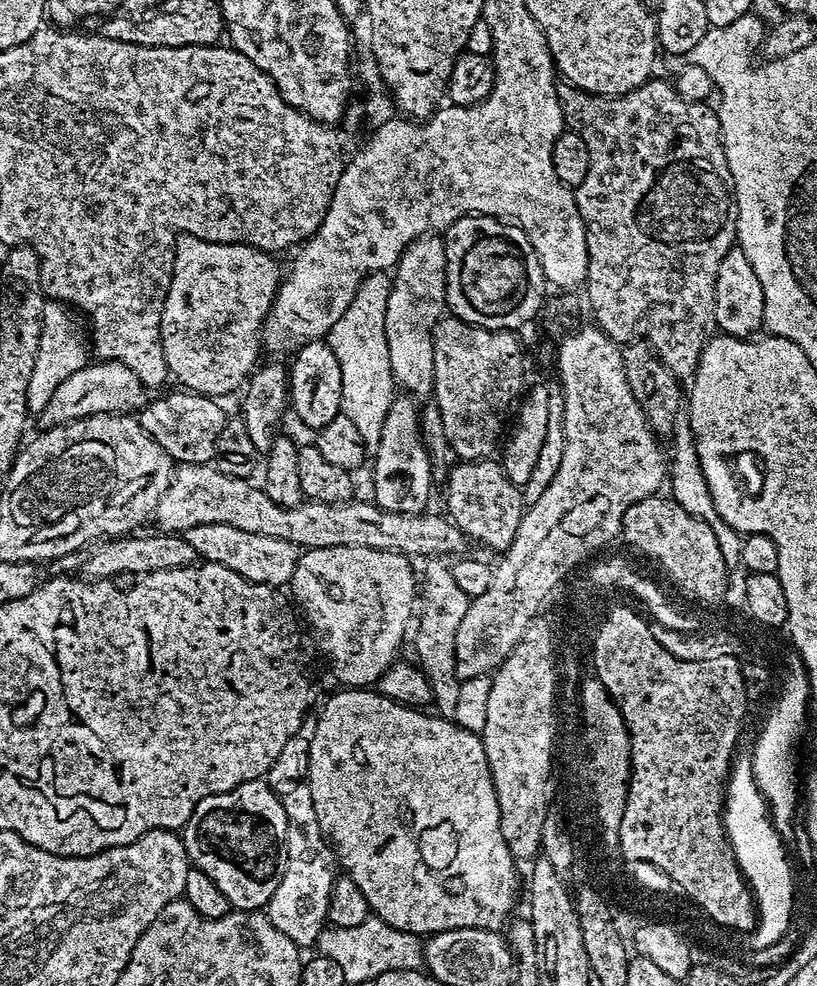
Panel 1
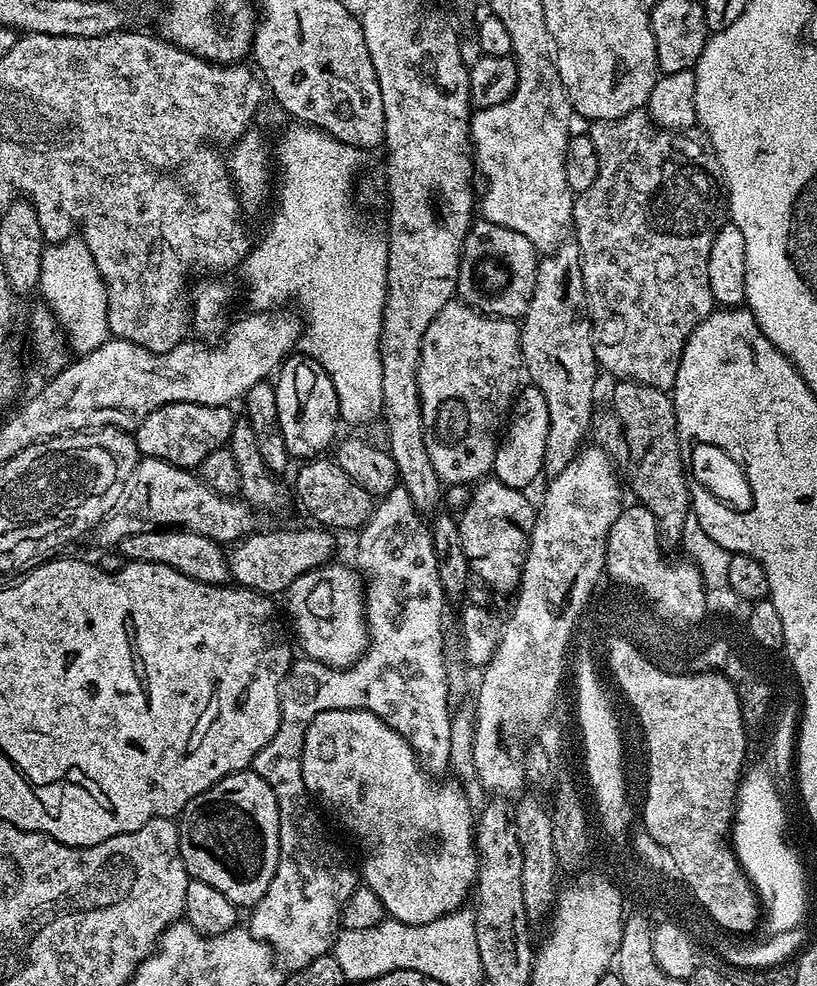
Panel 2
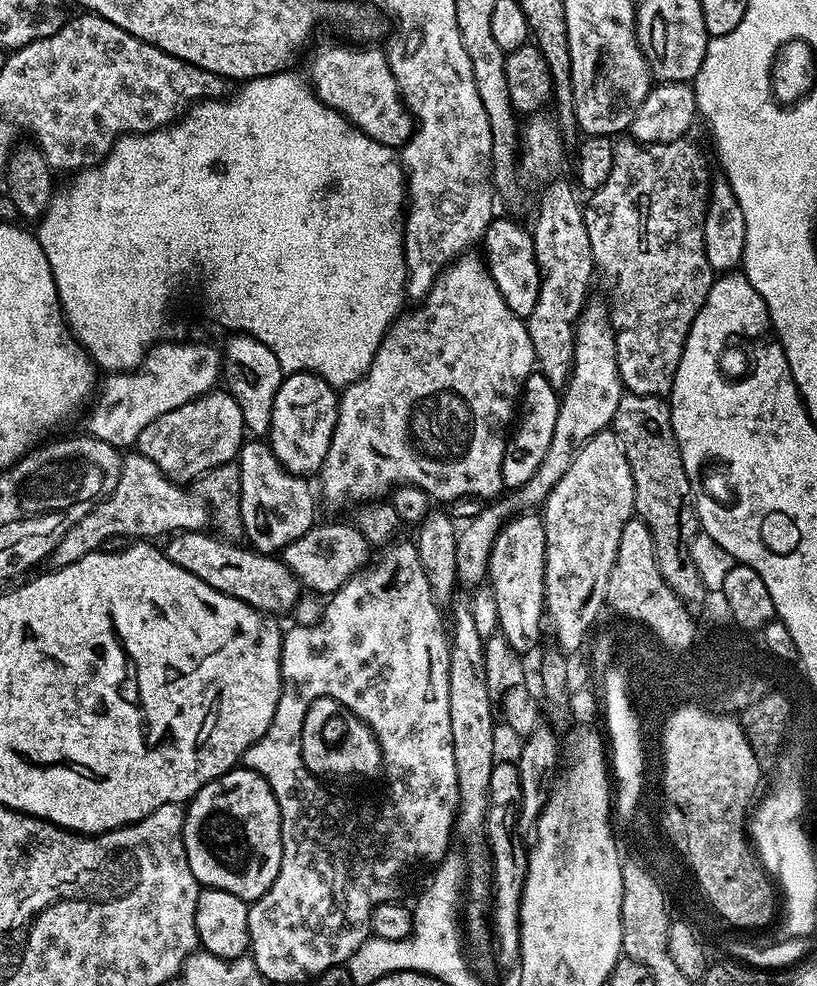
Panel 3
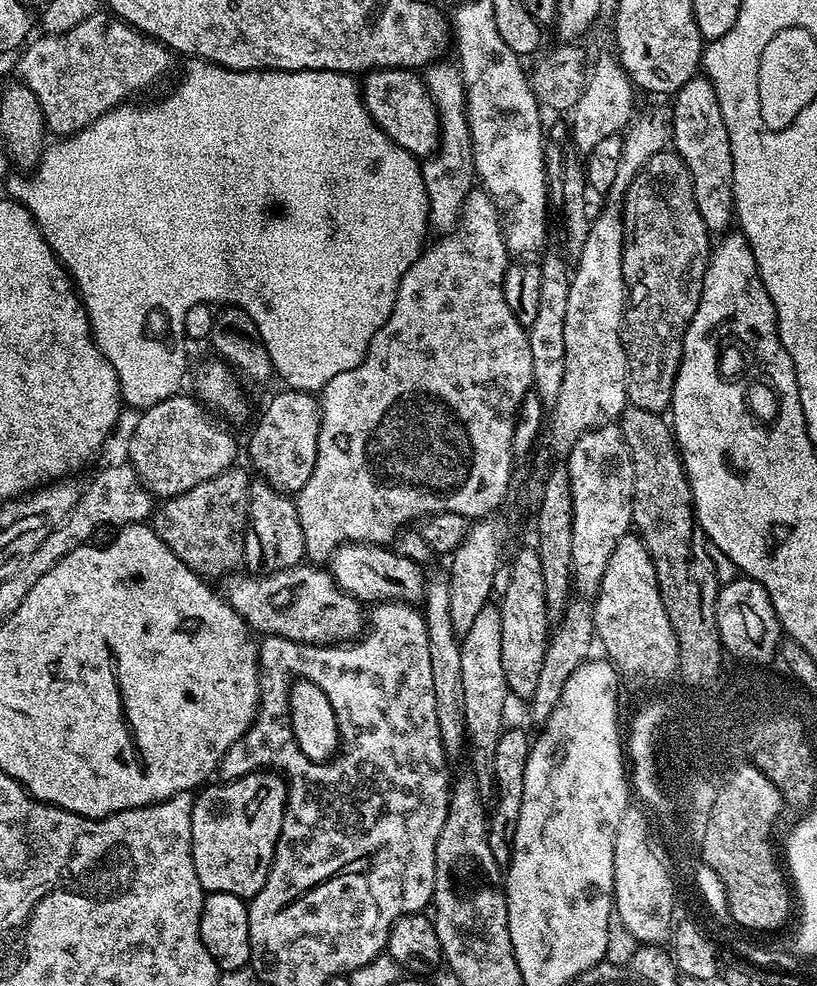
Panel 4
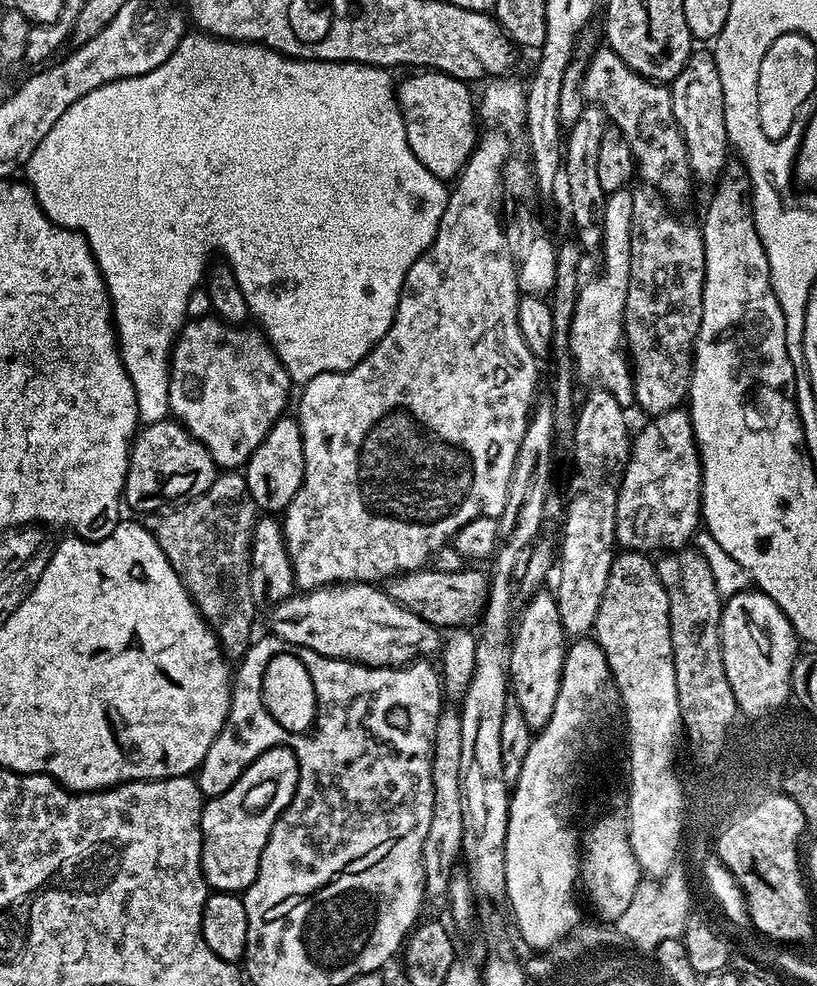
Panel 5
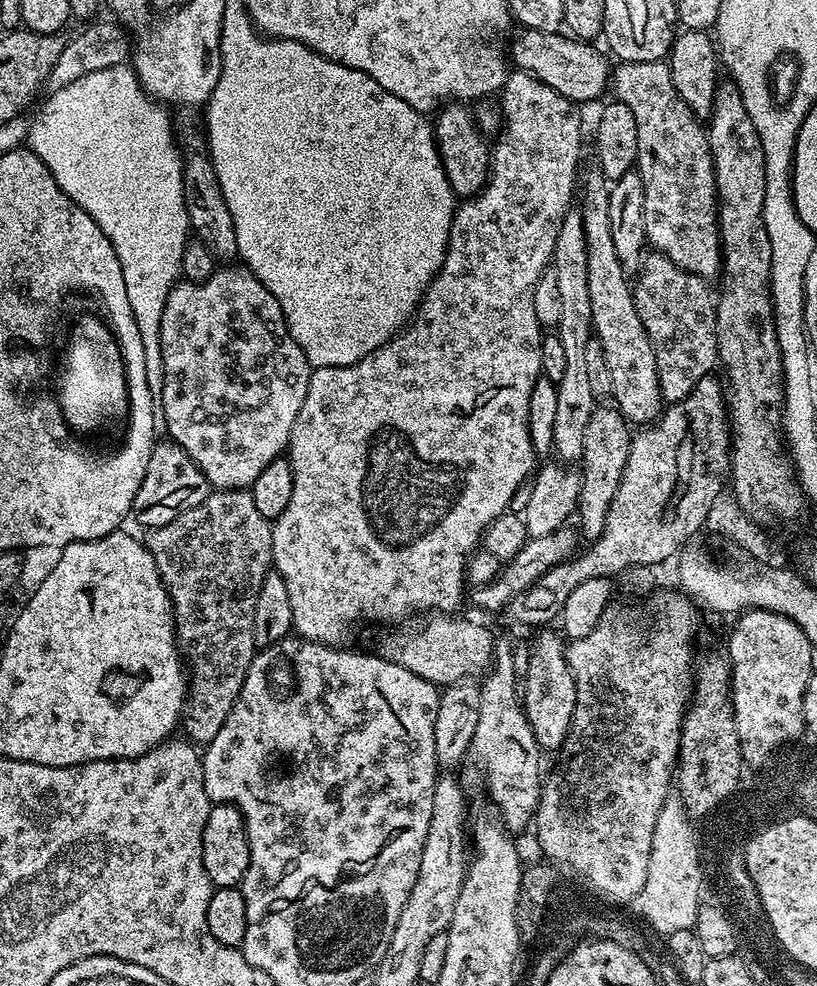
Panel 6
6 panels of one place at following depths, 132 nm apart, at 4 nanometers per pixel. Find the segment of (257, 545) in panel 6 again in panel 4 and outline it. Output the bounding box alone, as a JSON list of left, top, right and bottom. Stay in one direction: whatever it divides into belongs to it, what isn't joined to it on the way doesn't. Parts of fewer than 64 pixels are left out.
[150,466,252,578]

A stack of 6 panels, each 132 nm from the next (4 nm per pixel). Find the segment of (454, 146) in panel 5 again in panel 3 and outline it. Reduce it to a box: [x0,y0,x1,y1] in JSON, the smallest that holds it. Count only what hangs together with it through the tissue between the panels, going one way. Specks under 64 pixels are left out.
[307,43,414,149]

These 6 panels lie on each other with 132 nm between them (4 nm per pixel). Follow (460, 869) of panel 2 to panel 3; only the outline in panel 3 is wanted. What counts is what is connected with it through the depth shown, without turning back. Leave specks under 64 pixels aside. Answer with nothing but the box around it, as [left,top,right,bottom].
[300,698,382,776]

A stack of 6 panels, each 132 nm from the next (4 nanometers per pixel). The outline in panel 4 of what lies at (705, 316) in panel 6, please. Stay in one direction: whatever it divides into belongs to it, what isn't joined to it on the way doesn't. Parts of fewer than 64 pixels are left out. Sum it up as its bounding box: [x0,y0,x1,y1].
[622,150,710,414]

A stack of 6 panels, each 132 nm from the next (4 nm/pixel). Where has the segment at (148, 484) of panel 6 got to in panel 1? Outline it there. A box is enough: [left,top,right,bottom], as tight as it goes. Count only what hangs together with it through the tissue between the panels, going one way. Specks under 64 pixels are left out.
[138,390,226,465]

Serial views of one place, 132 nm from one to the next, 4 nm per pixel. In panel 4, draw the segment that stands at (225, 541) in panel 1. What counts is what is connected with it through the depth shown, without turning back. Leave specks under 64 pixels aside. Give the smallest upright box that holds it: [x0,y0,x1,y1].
[326,544,425,606]

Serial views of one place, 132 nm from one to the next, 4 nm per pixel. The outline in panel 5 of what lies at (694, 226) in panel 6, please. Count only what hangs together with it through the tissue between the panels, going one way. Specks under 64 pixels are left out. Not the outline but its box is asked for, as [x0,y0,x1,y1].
[581,46,694,206]

